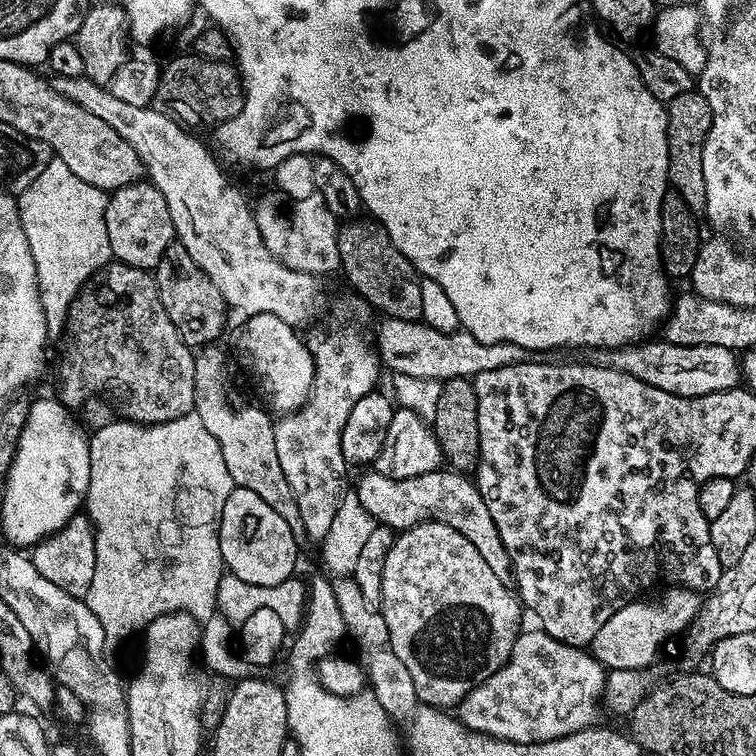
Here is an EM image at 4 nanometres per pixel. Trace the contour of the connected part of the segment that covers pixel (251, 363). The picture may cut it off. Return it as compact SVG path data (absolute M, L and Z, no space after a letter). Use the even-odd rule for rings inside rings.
M274 314L247 317L238 330L236 352L241 364L254 376L267 402L278 414L296 411L307 403L313 384L313 356L305 339Z

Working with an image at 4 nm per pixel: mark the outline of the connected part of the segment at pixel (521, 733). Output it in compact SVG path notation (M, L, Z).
M541 628L521 631L510 658L460 700L456 716L472 732L519 744L552 741L597 723L606 670L584 648L558 642Z

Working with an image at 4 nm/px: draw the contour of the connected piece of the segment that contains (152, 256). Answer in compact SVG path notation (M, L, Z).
M137 182L117 188L109 195L106 206L106 238L110 238L110 250L119 263L155 270L166 250L176 240L166 198L162 198L160 191L151 182Z

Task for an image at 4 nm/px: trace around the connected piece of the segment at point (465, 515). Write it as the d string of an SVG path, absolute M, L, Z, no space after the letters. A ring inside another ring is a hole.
M375 470L365 472L368 473L357 482L354 495L377 525L403 530L428 520L437 520L446 526L454 526L454 530L458 530L458 534L467 538L474 545L474 550L486 558L490 570L494 570L500 580L507 581L512 576L512 563L508 551L502 546L502 538L498 538L498 526L494 526L494 518L490 518L490 510L486 510L480 491L465 473L437 470L430 474L418 474L418 478L391 480Z

